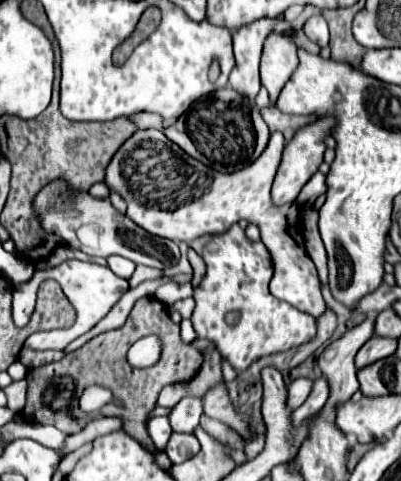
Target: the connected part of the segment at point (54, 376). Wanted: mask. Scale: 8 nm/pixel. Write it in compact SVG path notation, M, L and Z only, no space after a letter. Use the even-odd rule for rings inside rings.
M145 296L135 302L133 310L127 316L127 322L121 328L91 338L87 344L67 354L59 362L29 369L26 375L27 402L25 408L21 410L21 416L31 416L35 424L53 424L57 430L65 434L75 434L87 426L87 414L77 408L77 398L87 386L99 384L109 388L113 393L113 400L101 408L101 416L123 418L123 430L153 452L155 446L147 436L146 427L153 402L157 400L163 386L193 378L199 372L201 364L203 354L181 340L179 324L171 322L167 308L159 300ZM147 334L157 334L161 338L163 342L161 360L145 370L137 370L133 366L129 370L125 354L133 342Z

